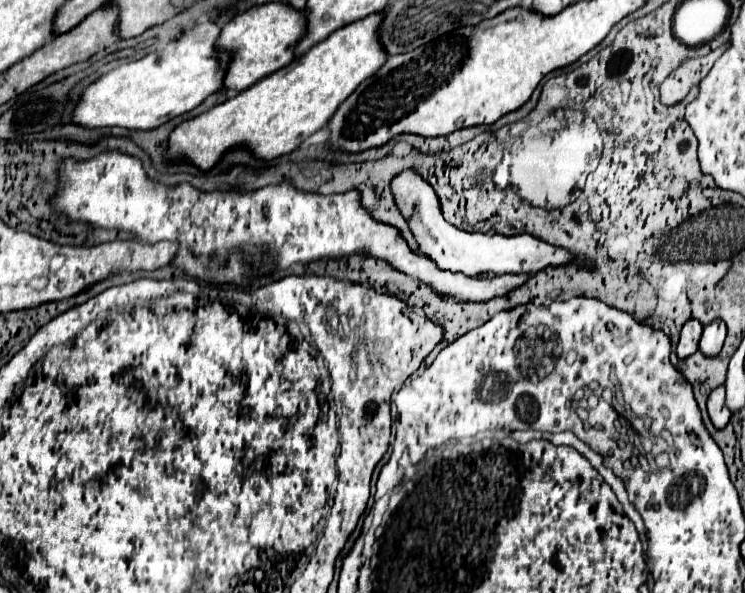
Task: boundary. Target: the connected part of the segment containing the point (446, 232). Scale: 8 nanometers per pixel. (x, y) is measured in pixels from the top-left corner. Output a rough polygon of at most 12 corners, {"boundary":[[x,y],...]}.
{"boundary":[[413,170],[391,184],[437,268],[535,274],[577,258],[529,234],[469,234],[443,220]]}

